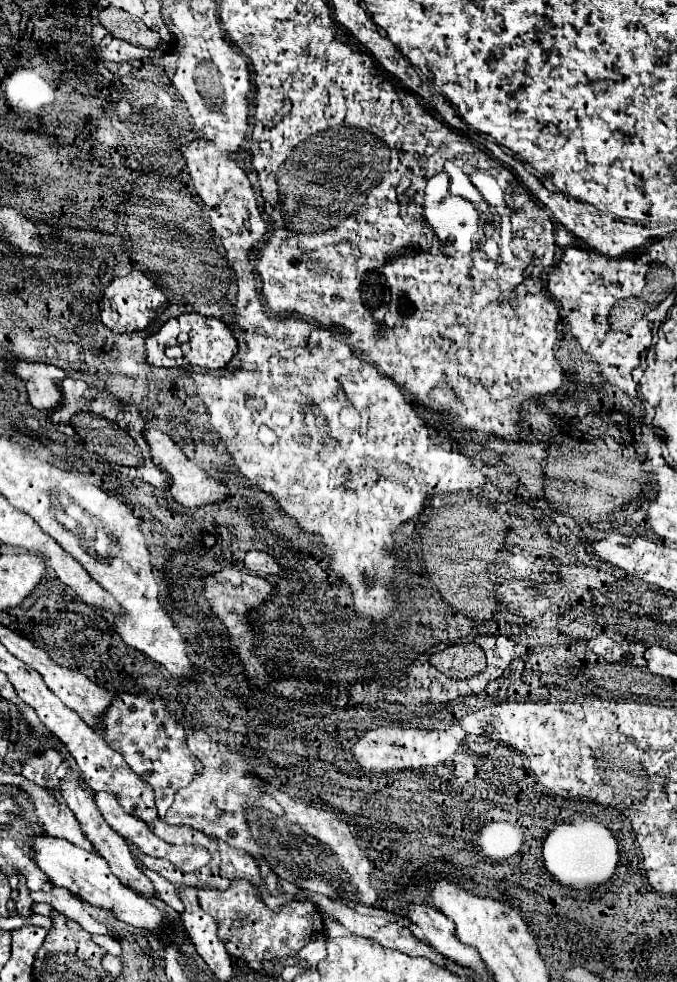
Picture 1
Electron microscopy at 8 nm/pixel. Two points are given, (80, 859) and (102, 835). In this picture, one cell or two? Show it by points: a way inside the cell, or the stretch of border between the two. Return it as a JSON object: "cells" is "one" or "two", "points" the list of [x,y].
{"cells":"two","points":[[97,853],[106,859],[110,870],[124,886],[131,887],[132,890],[145,897]]}

